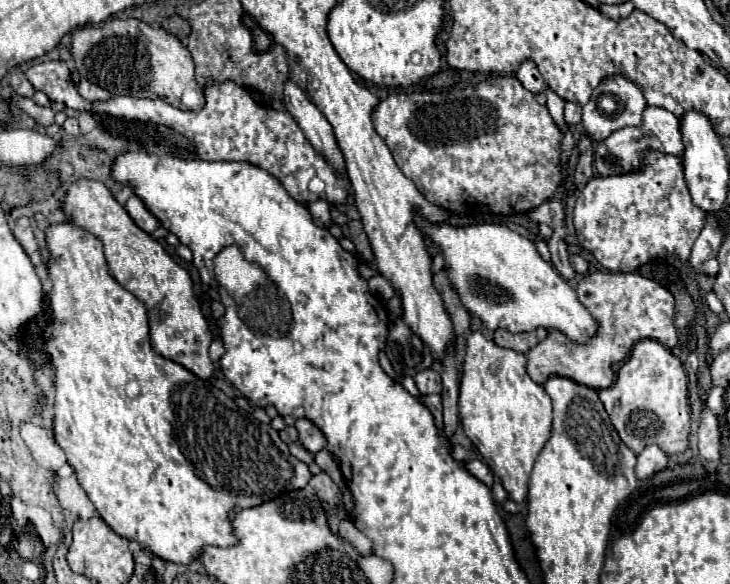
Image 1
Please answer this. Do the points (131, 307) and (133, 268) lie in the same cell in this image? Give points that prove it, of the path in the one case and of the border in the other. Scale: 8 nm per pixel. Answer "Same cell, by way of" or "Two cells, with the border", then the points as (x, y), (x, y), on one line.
Two cells, with the border (69, 222), (77, 225), (80, 229), (89, 231), (102, 242), (110, 275), (146, 306), (152, 349), (162, 355), (162, 357), (178, 362), (184, 367)

